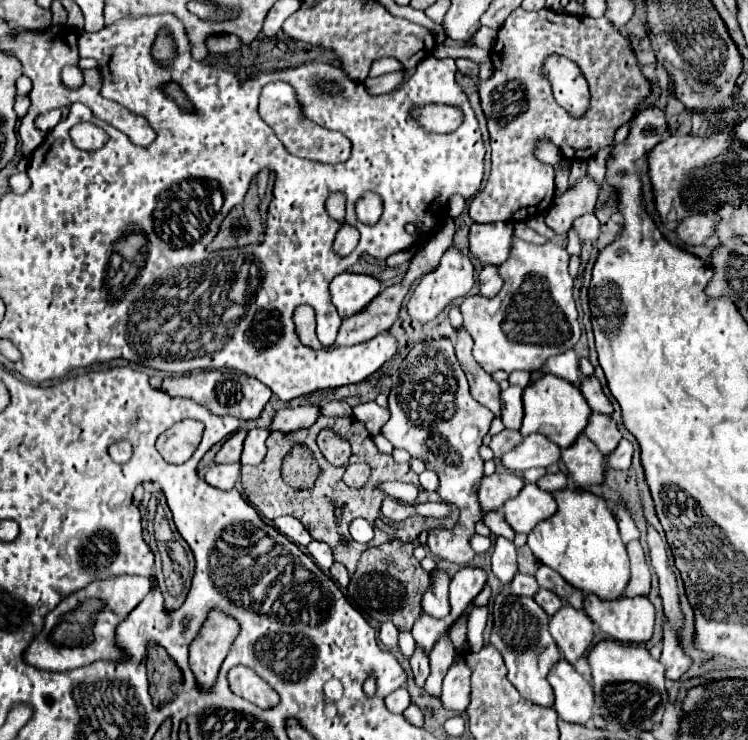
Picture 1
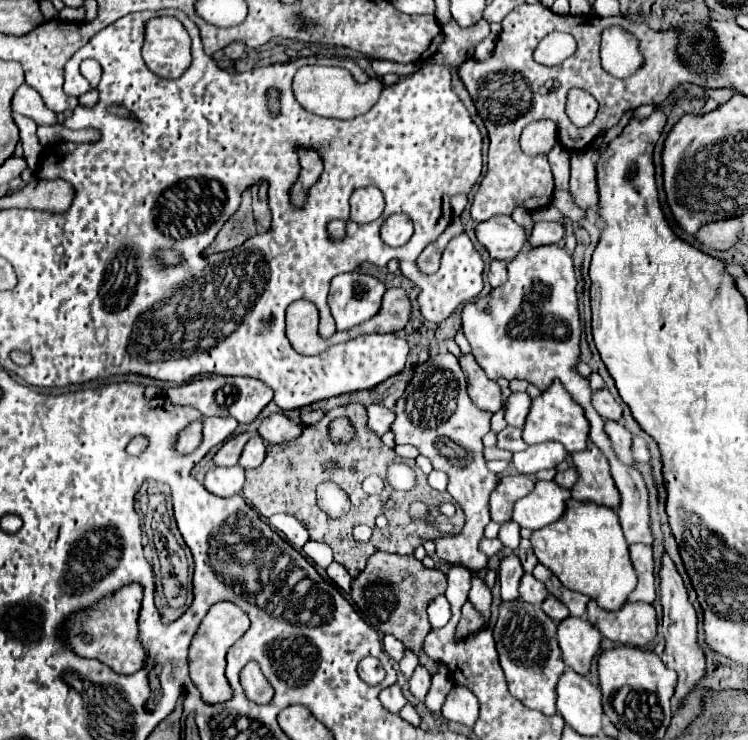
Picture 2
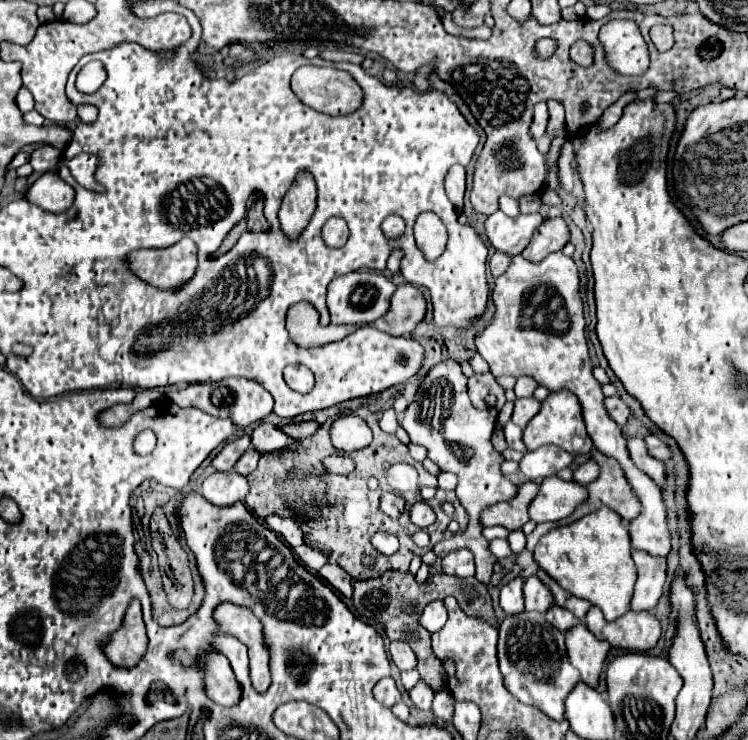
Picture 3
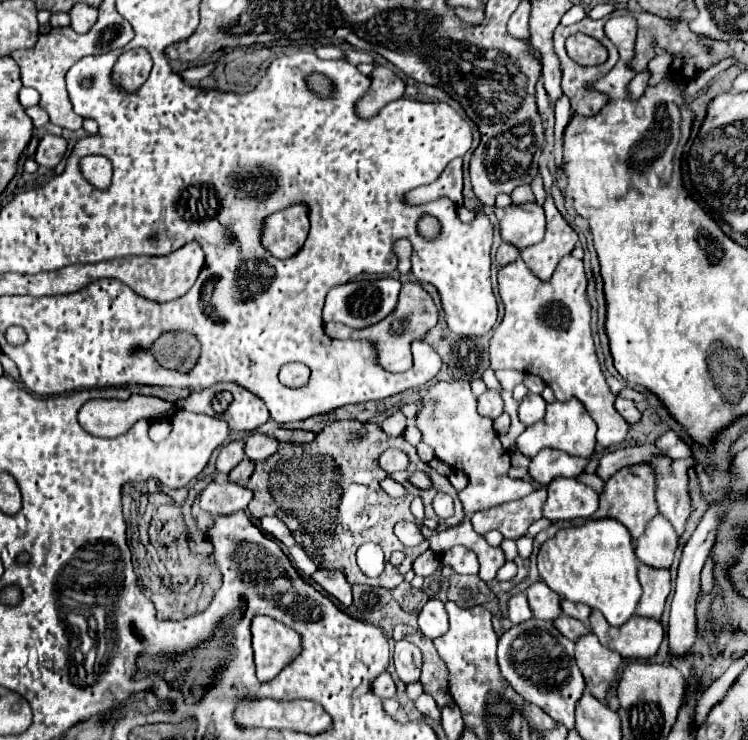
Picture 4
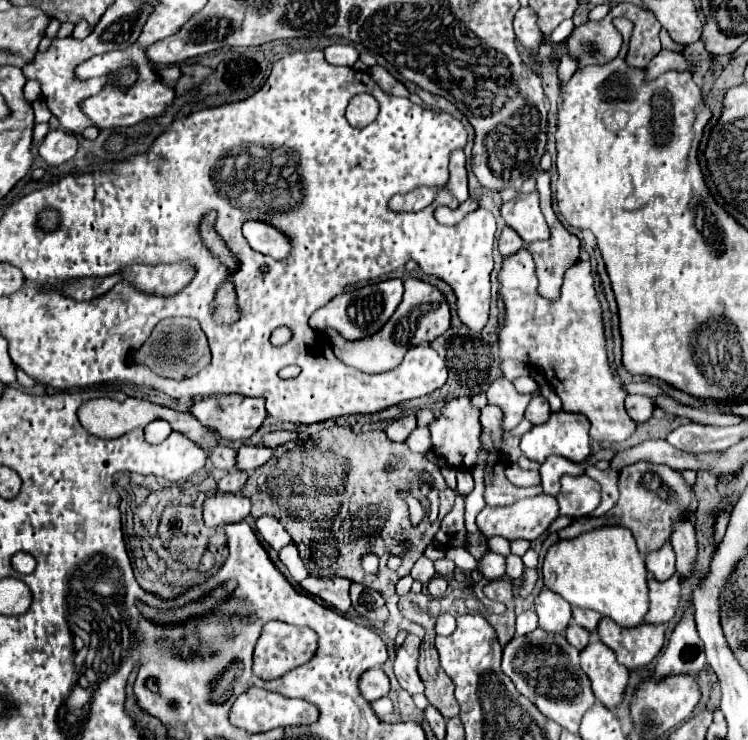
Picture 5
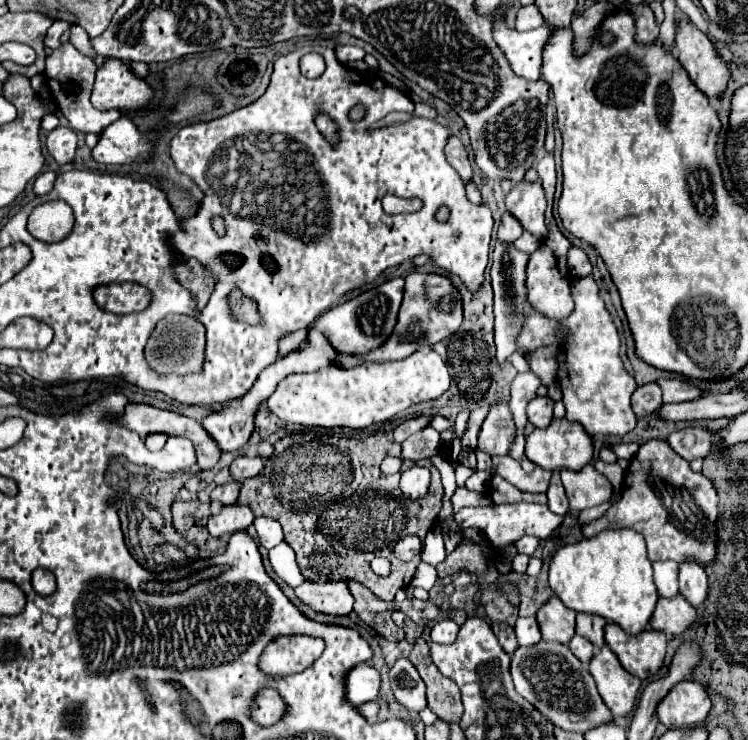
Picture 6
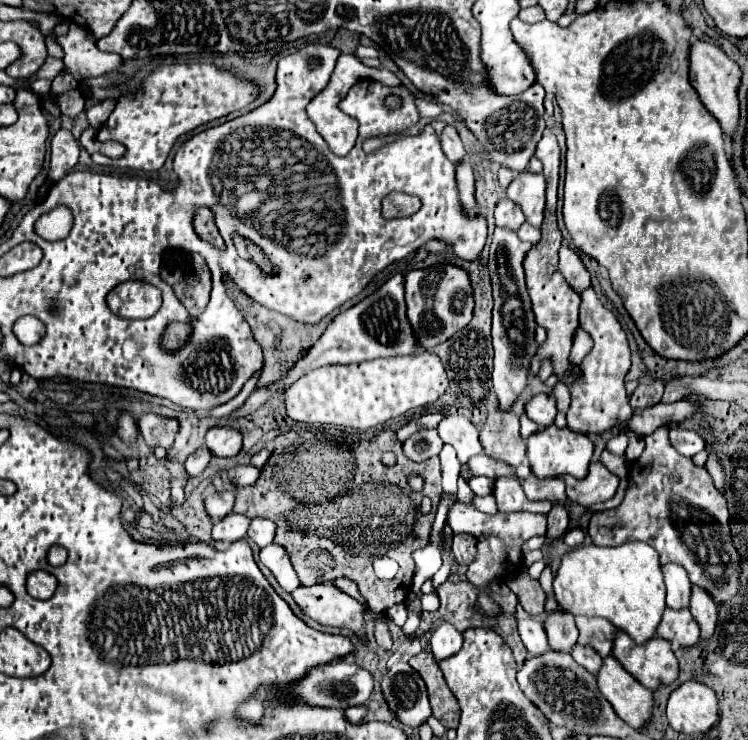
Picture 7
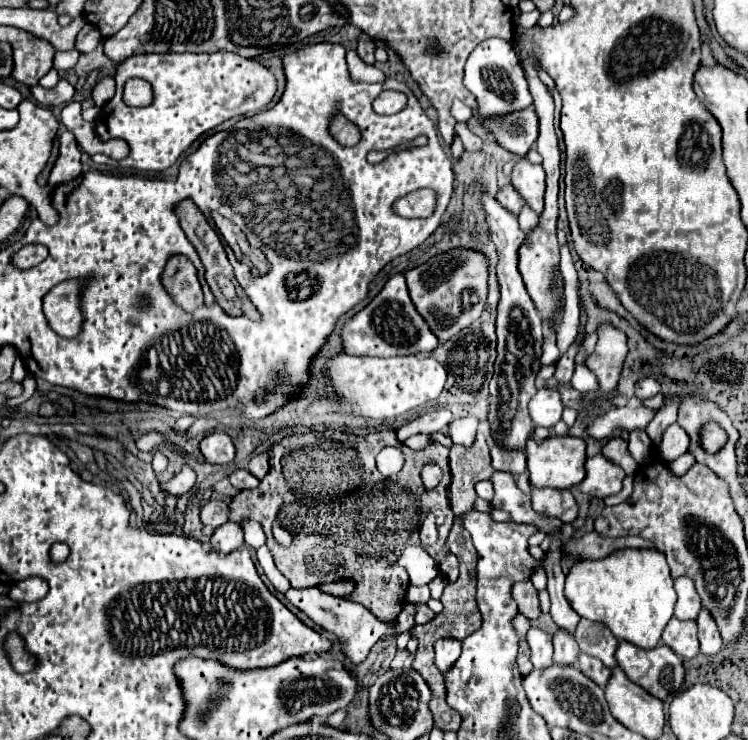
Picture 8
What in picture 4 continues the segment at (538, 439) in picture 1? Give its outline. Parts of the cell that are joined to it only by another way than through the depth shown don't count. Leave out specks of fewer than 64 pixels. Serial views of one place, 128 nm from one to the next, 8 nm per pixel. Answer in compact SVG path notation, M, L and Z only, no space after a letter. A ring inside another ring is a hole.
M546 448L540 452L532 462L530 462L530 476L542 484L548 486L554 478L558 476L568 476L568 478L578 478L588 464L588 458L574 458L568 456L560 450Z

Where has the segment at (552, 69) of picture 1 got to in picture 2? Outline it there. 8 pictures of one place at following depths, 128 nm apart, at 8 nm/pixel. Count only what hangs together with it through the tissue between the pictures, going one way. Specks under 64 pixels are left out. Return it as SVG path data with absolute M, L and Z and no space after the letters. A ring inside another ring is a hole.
M574 88L574 92L568 94L566 112L568 112L568 118L576 126L586 126L596 116L596 110L598 110L596 100L590 94L586 94L584 90Z

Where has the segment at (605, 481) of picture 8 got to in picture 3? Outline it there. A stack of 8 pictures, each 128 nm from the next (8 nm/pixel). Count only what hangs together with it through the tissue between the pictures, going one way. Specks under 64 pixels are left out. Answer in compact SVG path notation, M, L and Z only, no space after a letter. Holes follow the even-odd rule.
M558 476L544 478L536 500L530 504L534 522L558 522L570 516L576 506L588 500L588 490L576 482L566 482Z

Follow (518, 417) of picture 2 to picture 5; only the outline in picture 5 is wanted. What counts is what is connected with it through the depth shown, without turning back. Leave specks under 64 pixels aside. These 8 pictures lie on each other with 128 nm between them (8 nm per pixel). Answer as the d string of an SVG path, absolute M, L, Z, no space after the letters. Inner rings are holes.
M534 396L526 408L524 418L530 420L532 424L544 424L550 418L550 414L552 414L552 410L550 410L548 400L544 396Z

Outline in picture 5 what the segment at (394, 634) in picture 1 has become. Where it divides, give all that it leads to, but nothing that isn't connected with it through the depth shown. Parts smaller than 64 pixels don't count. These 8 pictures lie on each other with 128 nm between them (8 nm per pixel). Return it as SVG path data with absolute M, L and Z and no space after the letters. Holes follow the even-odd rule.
M406 636L404 644L398 650L396 660L394 660L394 676L396 676L398 684L412 696L424 692L424 684L422 684L418 670L416 670L418 648L420 648L420 638Z

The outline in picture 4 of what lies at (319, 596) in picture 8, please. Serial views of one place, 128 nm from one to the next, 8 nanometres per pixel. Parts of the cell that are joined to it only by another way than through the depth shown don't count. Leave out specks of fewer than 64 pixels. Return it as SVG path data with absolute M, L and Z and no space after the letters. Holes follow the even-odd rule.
M318 570L310 576L316 584L320 584L328 594L340 600L344 606L352 604L352 590L346 576L340 570Z

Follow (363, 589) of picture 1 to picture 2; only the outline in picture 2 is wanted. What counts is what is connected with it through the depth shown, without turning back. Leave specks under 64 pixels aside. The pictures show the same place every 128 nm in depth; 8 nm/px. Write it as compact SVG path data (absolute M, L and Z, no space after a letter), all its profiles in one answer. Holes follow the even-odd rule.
M376 552L368 560L366 570L358 578L354 578L350 596L366 624L374 626L382 634L396 636L400 642L408 646L408 650L418 654L420 666L424 666L430 674L436 674L438 664L424 654L424 638L430 632L426 608L428 602L444 594L444 590L446 590L446 576L440 570L424 568L422 562L418 562L414 556Z

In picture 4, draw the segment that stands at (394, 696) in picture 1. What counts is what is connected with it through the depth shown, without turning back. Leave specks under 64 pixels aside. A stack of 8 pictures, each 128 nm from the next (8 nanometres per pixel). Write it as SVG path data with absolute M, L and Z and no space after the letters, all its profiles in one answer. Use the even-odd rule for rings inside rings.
M382 672L374 682L372 682L372 692L380 698L394 698L396 696L396 684L388 672Z

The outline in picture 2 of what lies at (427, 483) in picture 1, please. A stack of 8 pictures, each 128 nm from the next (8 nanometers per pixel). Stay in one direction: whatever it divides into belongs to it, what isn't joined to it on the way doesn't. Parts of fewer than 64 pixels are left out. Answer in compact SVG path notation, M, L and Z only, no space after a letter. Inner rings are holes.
M430 472L430 476L428 476L428 482L430 482L430 486L434 488L434 490L440 490L440 492L444 492L446 490L446 486L448 486L448 476L444 474L444 472Z

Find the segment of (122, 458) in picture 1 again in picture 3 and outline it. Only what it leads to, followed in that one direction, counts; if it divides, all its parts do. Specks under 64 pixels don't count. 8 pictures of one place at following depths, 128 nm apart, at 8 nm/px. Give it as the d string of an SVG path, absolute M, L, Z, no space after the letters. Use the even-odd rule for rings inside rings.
M144 430L144 432L136 438L136 442L134 442L134 448L136 448L136 452L140 452L140 454L152 452L154 446L156 446L156 434L154 434L152 430Z

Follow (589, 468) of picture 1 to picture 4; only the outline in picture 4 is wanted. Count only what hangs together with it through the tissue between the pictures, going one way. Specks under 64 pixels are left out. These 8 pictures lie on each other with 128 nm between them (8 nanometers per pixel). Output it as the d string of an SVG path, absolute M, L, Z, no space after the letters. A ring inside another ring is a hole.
M636 464L636 466L628 466L622 468L620 472L616 472L604 488L604 494L600 496L600 508L592 514L592 518L616 518L618 522L622 522L634 540L638 540L644 530L646 524L652 520L652 516L658 514L658 506L656 506L656 478L654 478L654 470L648 464Z

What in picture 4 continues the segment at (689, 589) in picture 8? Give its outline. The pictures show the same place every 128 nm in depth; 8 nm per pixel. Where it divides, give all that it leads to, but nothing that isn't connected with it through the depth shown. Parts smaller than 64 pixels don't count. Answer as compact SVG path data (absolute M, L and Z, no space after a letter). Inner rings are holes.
M656 514L656 520L648 524L648 532L644 532L644 536L640 536L640 540L636 542L636 556L650 568L670 568L676 546L676 532L672 532L668 520Z

